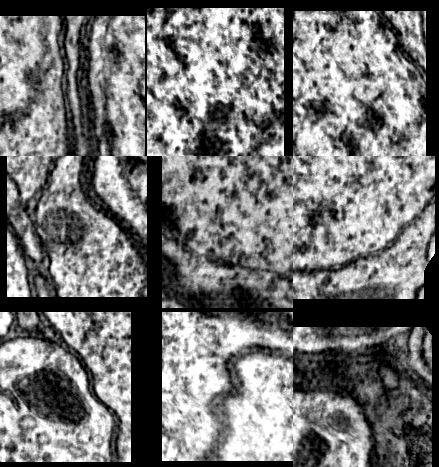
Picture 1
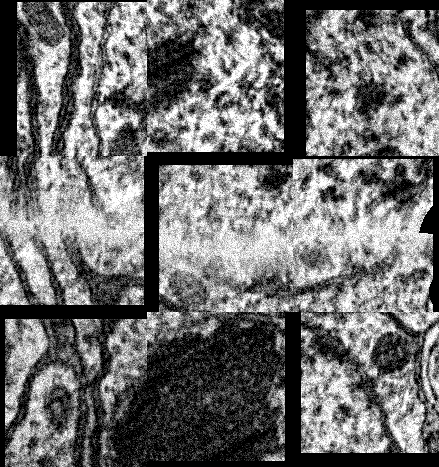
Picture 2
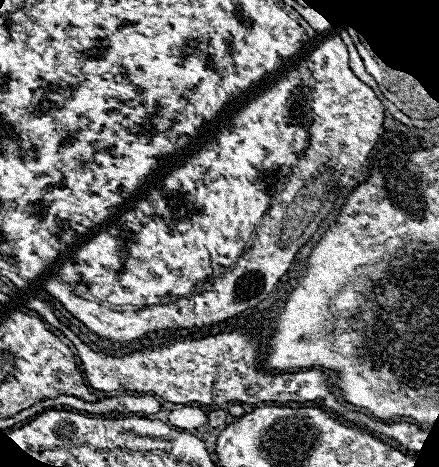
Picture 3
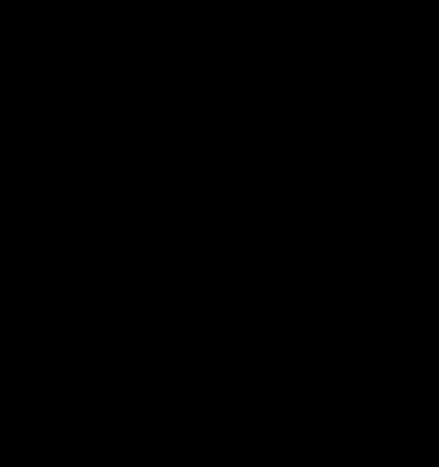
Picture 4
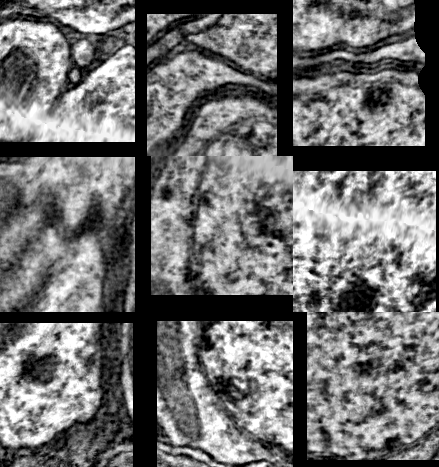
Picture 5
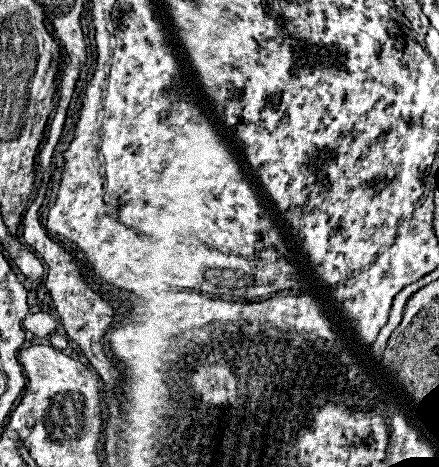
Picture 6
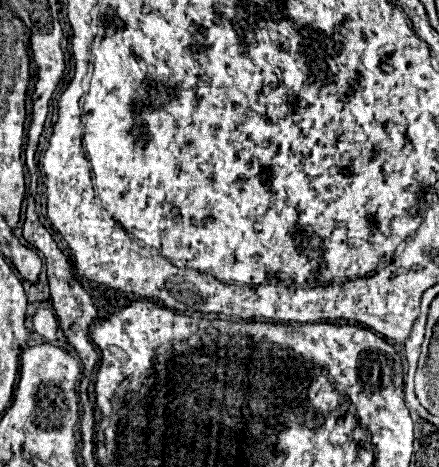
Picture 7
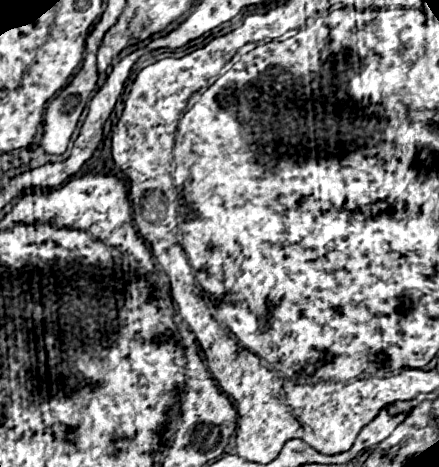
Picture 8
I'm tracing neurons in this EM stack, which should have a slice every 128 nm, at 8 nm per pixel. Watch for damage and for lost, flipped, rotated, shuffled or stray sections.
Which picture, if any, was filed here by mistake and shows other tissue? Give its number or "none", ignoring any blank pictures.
none

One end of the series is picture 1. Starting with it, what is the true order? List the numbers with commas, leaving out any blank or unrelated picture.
1, 5, 3, 6, 7, 2, 8

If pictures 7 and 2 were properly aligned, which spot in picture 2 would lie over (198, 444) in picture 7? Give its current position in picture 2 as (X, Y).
(197, 438)

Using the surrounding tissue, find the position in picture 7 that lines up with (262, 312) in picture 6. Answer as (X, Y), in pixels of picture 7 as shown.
(236, 336)

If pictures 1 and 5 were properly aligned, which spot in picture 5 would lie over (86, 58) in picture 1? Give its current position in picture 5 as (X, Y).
(371, 72)

